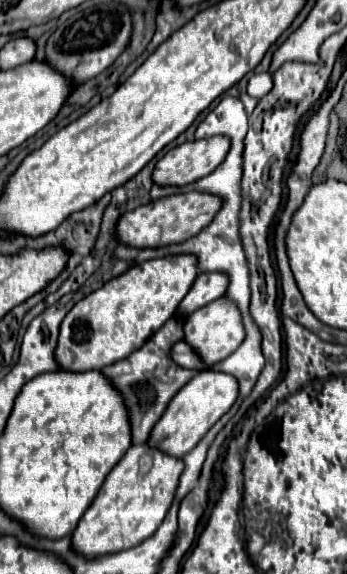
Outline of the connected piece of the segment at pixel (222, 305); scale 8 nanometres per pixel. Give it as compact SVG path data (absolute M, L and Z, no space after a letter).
M218 298L206 304L204 308L190 314L184 322L184 342L198 354L198 358L206 368L212 368L216 362L222 362L226 356L230 356L234 348L242 344L242 340L244 340L244 328L238 316L238 308L236 304L230 304L230 300L226 298Z

